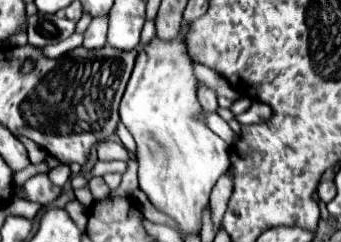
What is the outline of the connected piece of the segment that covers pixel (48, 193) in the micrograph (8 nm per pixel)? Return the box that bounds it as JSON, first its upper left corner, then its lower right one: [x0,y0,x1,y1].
[24,174,62,206]

